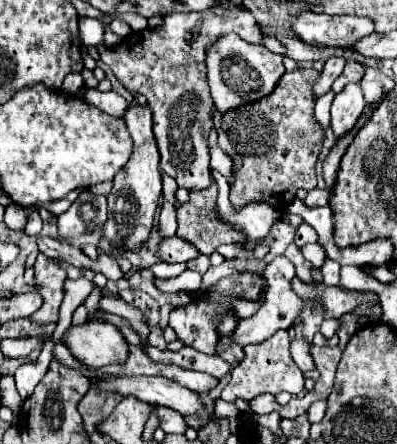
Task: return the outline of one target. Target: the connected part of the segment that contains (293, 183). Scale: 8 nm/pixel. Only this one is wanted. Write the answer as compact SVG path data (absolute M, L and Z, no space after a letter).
M297 68L285 72L271 94L221 116L217 144L233 160L235 180L231 184L229 200L235 210L241 210L251 202L267 202L281 212L293 202L297 190L313 190L317 186L315 164L325 130L313 116L315 100L309 90L315 80L315 70Z

